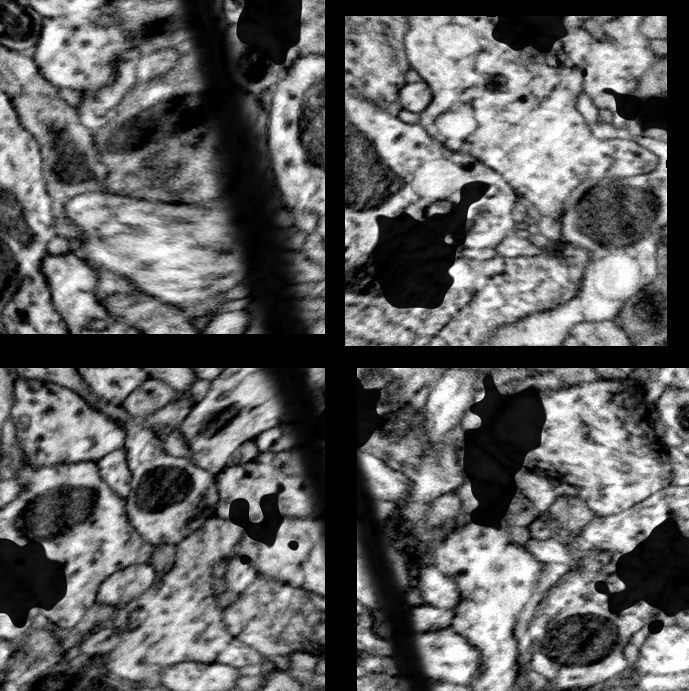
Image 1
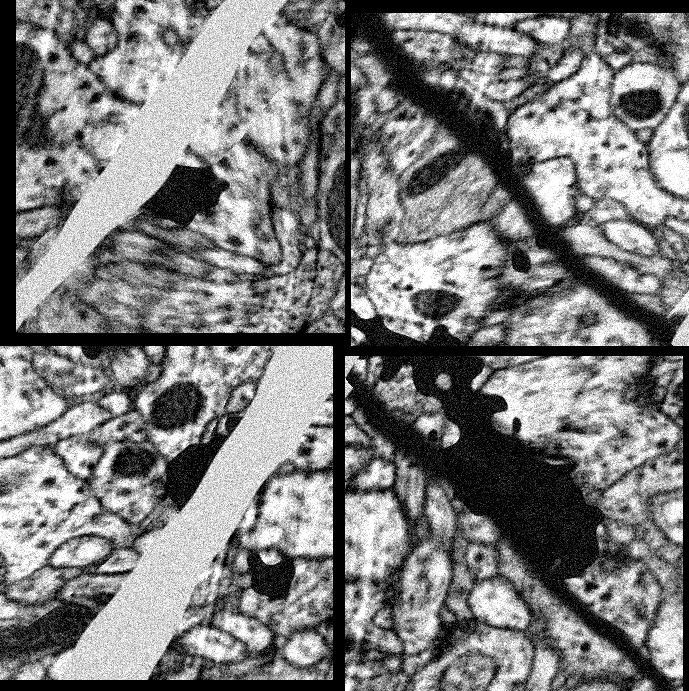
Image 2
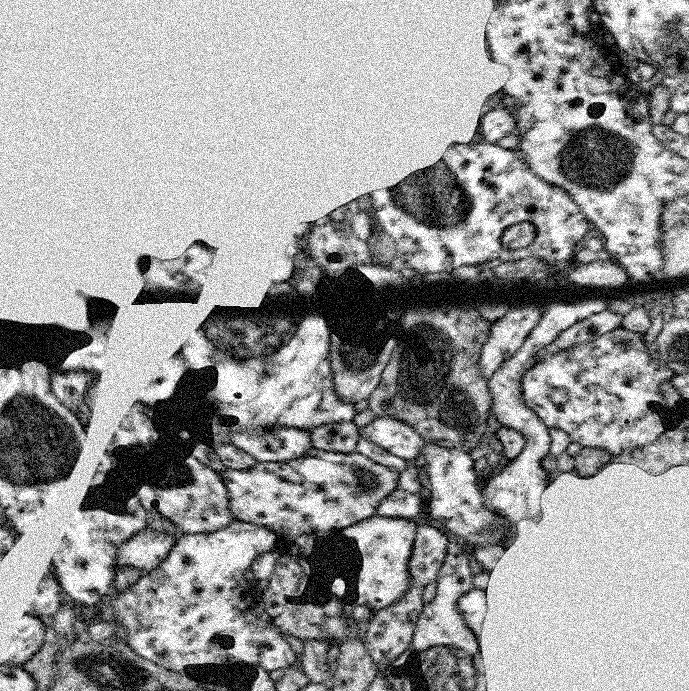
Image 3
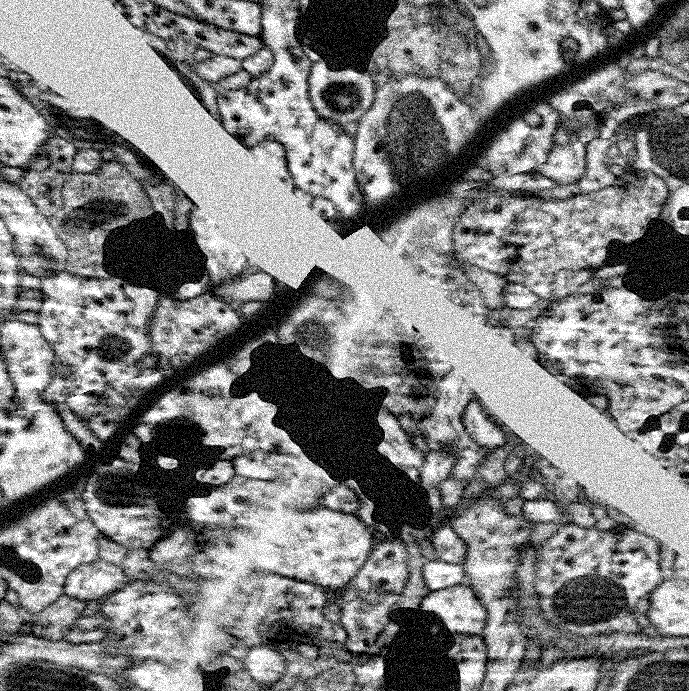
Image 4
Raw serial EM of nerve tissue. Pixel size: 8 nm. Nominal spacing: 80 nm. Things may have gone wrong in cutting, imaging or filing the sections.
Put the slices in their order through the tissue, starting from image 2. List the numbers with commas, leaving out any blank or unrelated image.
2, 4, 1, 3

